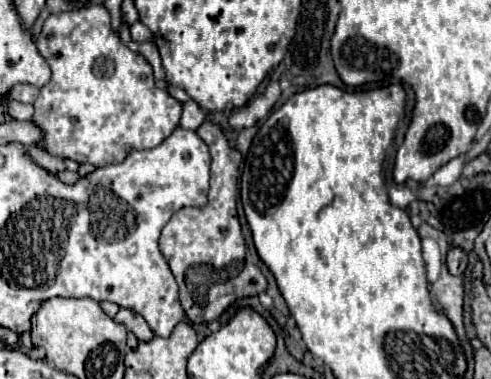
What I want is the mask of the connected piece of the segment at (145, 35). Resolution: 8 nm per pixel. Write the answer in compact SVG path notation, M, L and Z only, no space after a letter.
M137 21L137 23L131 25L131 37L133 37L133 41L137 41L137 43L145 43L145 41L151 39L151 31L149 31L141 21Z

